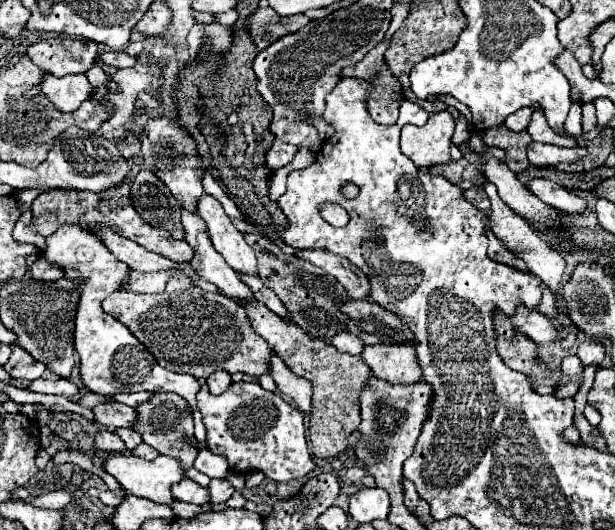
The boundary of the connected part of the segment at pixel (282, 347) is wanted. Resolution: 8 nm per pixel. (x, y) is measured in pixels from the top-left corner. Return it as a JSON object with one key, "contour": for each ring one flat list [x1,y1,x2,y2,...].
{"contour":[[243,304,253,328,257,328,257,334,263,336,269,346,275,350,275,354,293,370,297,376,309,378,313,382,313,414,309,416,309,438,311,448,317,458,331,458,345,450,347,436,357,430,361,422,361,406,359,406,359,394,363,386,367,386,369,378,373,376,371,368,363,362,361,356,341,354,333,344,313,338,307,334,301,326,297,326,291,320,285,320,277,314,273,314,265,304]]}

